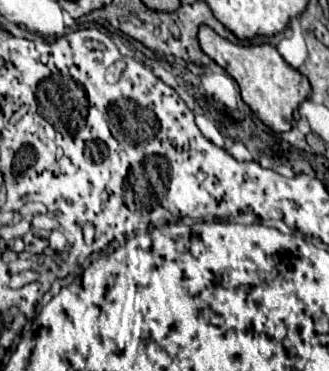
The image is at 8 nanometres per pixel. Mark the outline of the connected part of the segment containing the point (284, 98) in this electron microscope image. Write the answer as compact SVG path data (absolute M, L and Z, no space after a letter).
M200 26L198 40L202 50L238 82L242 100L272 132L288 132L292 128L294 110L310 96L310 82L304 74L292 68L270 44L238 46L224 40L208 26Z

